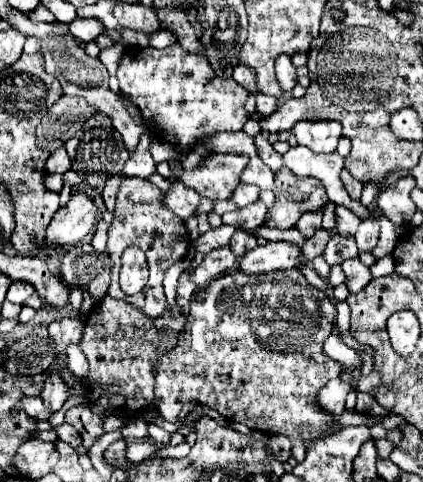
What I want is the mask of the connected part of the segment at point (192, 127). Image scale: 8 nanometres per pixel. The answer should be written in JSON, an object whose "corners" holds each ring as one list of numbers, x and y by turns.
{"corners":[[179,44,165,50,139,48,123,54,117,80,121,92,141,110,145,128,155,140,189,150,205,136,217,132,239,132,251,118,245,110,247,90,233,80,221,80,211,70,207,56,191,56]]}

